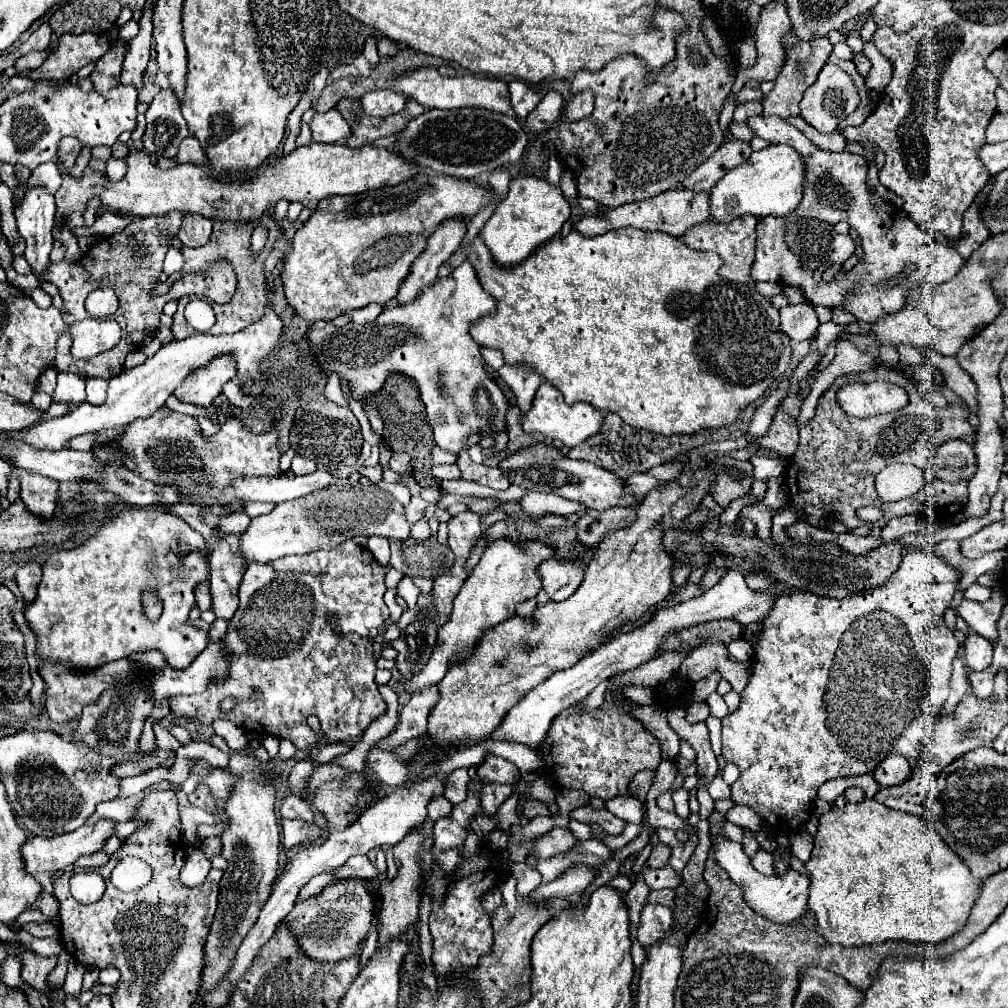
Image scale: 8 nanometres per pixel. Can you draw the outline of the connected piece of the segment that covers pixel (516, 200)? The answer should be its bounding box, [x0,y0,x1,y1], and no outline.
[480,175,570,267]

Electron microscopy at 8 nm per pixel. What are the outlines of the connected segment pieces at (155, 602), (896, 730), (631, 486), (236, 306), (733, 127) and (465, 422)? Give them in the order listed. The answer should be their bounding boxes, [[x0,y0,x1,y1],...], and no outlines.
[[142,593,162,621],[722,551,960,837],[626,473,664,501],[152,221,280,335],[728,121,752,141],[306,261,510,453]]

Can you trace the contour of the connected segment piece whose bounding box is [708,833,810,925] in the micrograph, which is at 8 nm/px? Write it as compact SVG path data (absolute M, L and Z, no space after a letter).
M708 835L710 837L710 845L714 849L714 859L716 863L728 873L728 877L742 887L744 891L744 901L746 905L750 905L758 915L778 923L778 925L792 925L792 923L800 923L800 919L806 915L808 911L808 887L810 887L810 879L806 879L804 875L796 873L794 869L788 869L788 873L784 877L772 875L766 877L762 873L758 873L752 867L751 858L744 855L742 845L728 841L722 835Z

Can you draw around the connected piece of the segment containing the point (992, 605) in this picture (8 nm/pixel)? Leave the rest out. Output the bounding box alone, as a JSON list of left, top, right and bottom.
[958,591,1006,641]

